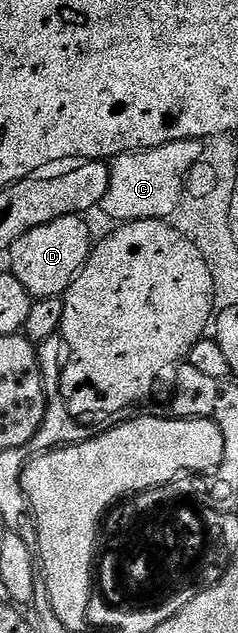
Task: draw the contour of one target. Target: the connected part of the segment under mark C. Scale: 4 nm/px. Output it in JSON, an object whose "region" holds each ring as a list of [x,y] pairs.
{"region":[[[183,139],[177,143],[151,147],[145,151],[117,155],[111,160],[108,168],[110,189],[106,189],[102,211],[110,218],[117,219],[115,222],[120,225],[143,219],[171,220],[180,200],[186,195],[187,175],[191,167],[202,159],[204,146],[199,139]]]}

